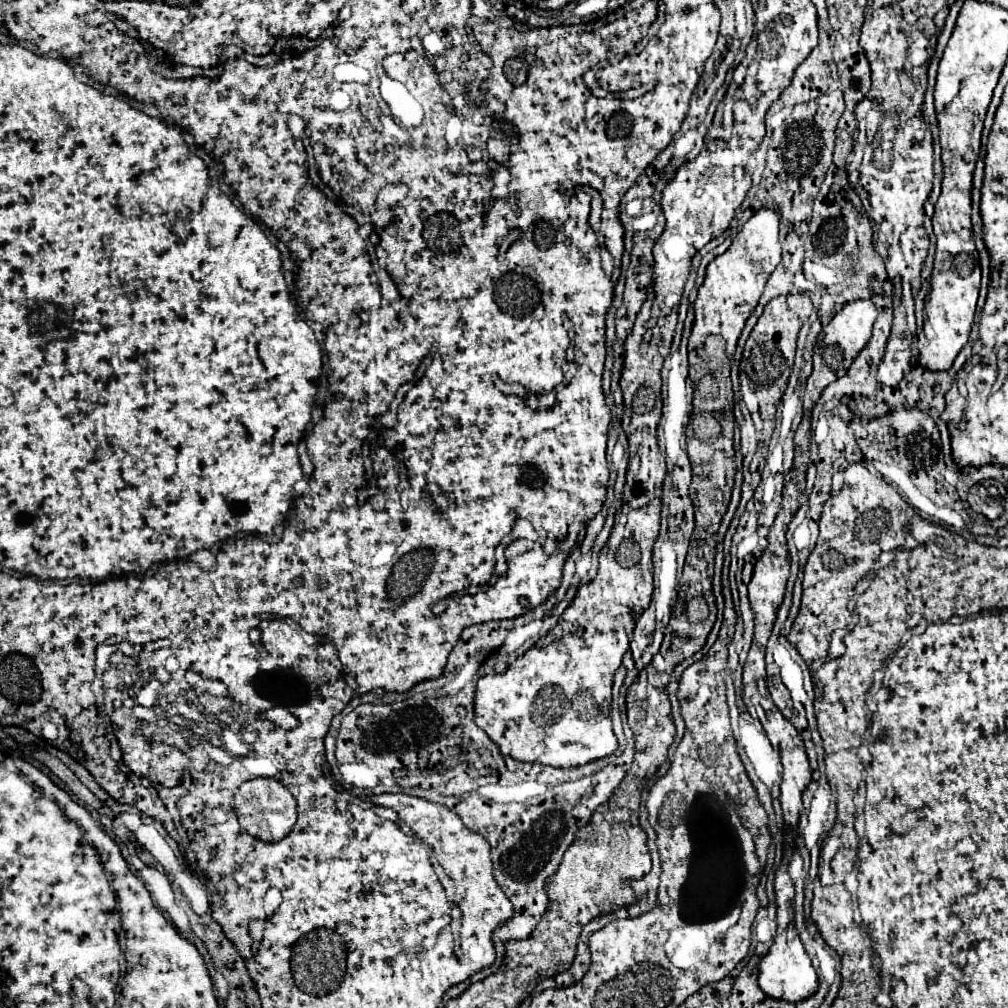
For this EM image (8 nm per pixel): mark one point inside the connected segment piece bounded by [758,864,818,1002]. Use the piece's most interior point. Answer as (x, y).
(786, 973)

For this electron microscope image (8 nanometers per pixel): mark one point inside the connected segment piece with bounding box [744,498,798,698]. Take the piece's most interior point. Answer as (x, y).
(766, 589)

